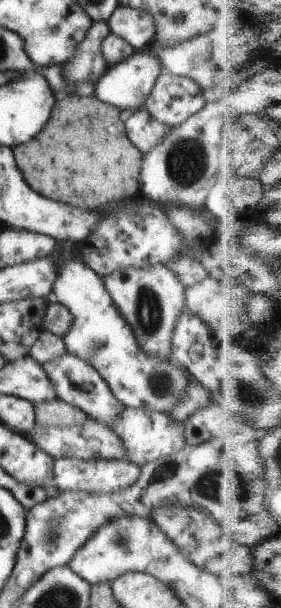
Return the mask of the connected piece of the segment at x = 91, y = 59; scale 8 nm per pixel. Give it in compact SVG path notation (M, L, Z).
M93 22L85 39L77 45L73 57L62 65L63 77L67 77L71 83L96 84L110 68L101 53L101 45L109 34L108 22Z

